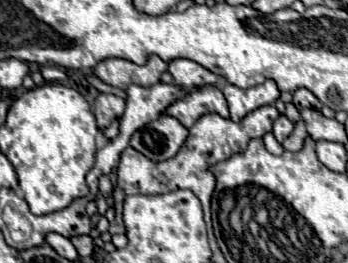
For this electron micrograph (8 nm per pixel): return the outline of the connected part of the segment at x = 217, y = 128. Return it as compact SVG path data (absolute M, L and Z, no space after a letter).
M265 105L259 107L251 113L247 113L239 123L233 123L231 119L223 119L215 113L207 113L203 115L191 129L189 129L189 137L183 143L183 147L179 149L179 153L167 161L155 163L151 159L147 159L145 155L141 155L139 151L135 151L133 147L127 147L121 153L121 161L117 167L117 183L115 183L115 191L113 191L113 199L115 199L115 221L111 223L109 233L125 233L125 225L123 225L123 199L127 195L163 195L175 189L191 189L205 211L209 211L209 201L211 201L211 193L215 189L215 175L209 171L211 165L229 159L235 153L241 153L243 149L247 149L247 143L255 137L263 137L265 133L271 131L273 121L279 117L281 113L275 109L275 105Z

